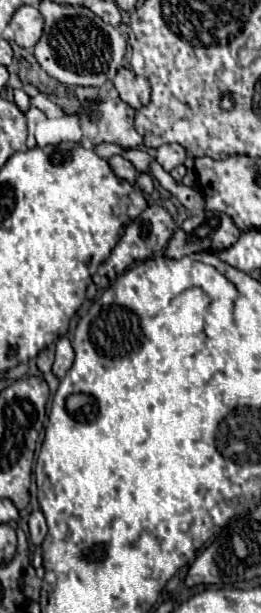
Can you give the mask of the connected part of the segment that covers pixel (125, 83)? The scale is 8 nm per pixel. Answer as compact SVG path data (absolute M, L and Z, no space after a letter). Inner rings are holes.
M119 68L119 72L113 78L113 84L121 96L123 102L127 102L133 108L141 108L149 102L151 86L145 78L133 74L129 68Z

